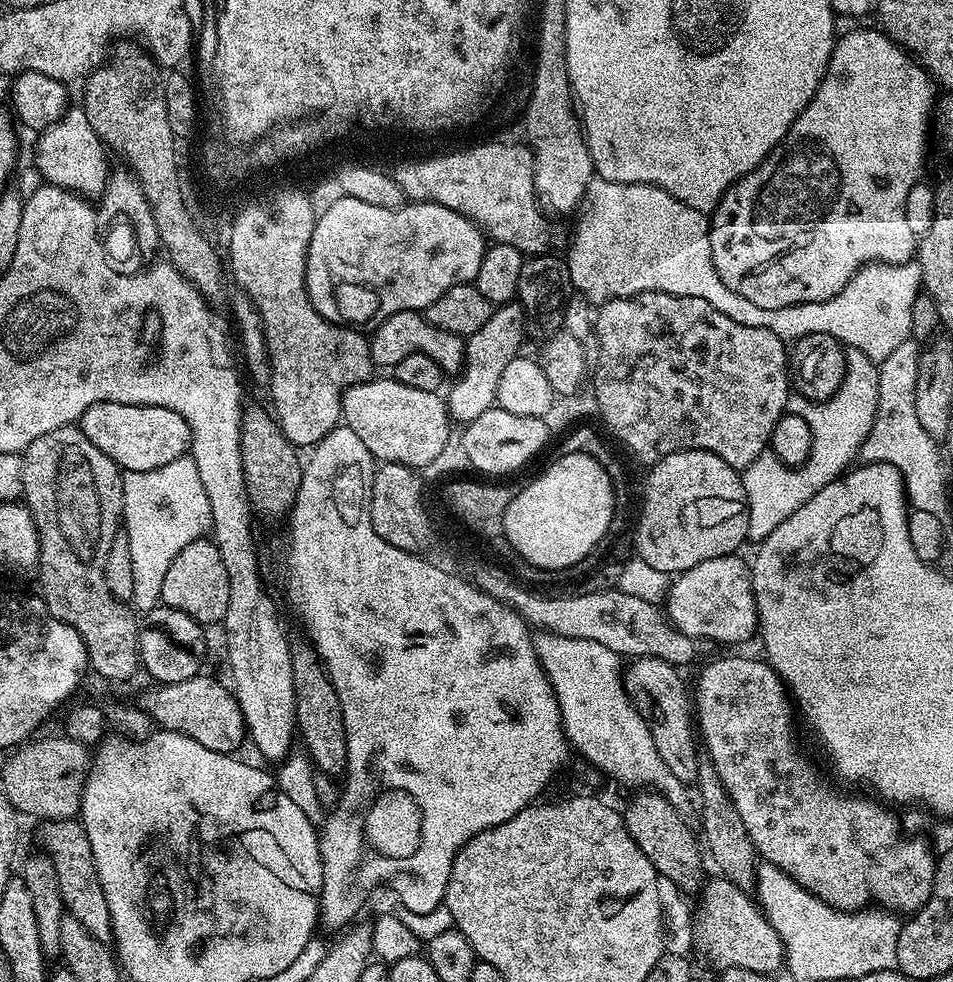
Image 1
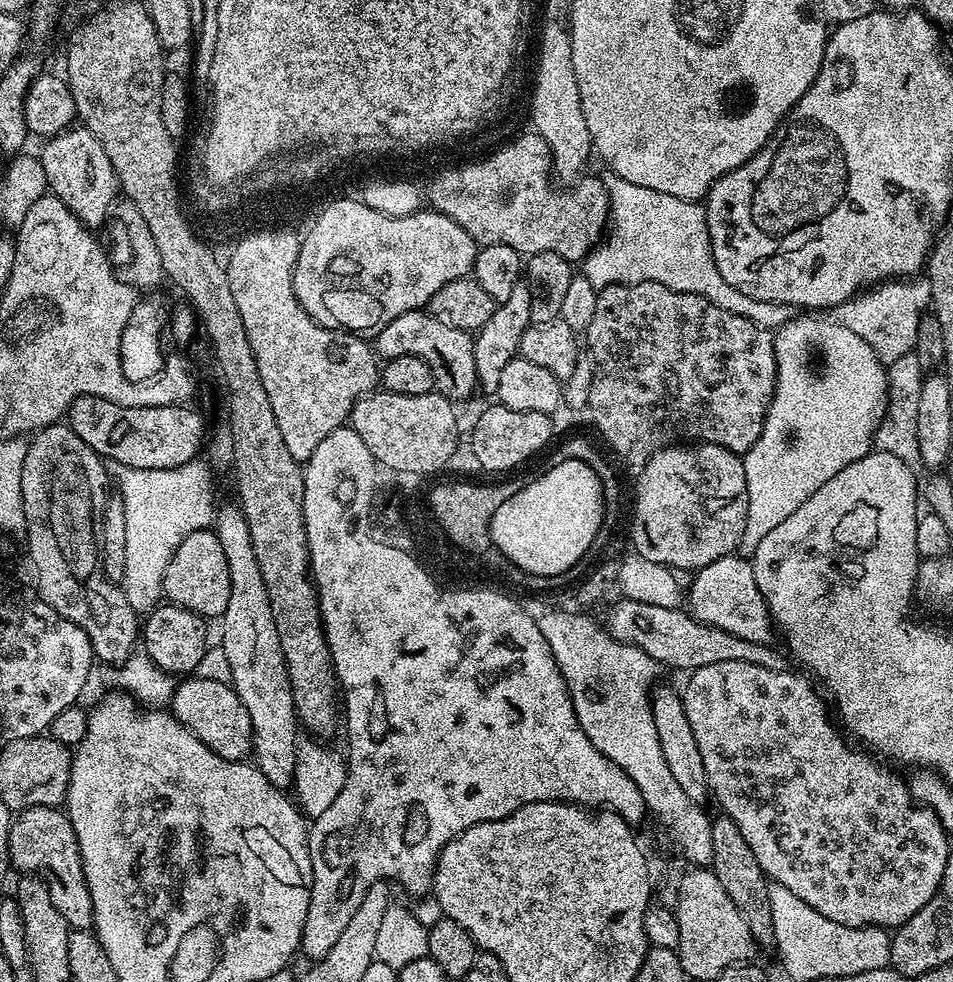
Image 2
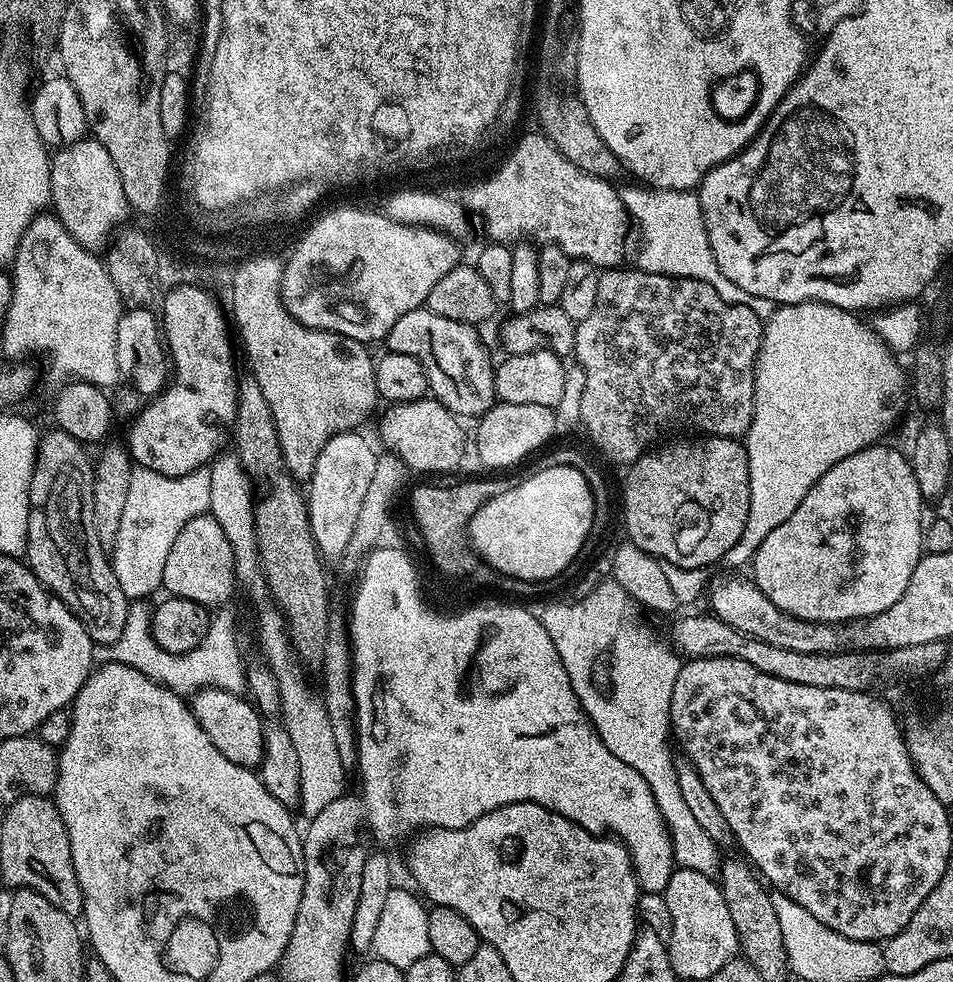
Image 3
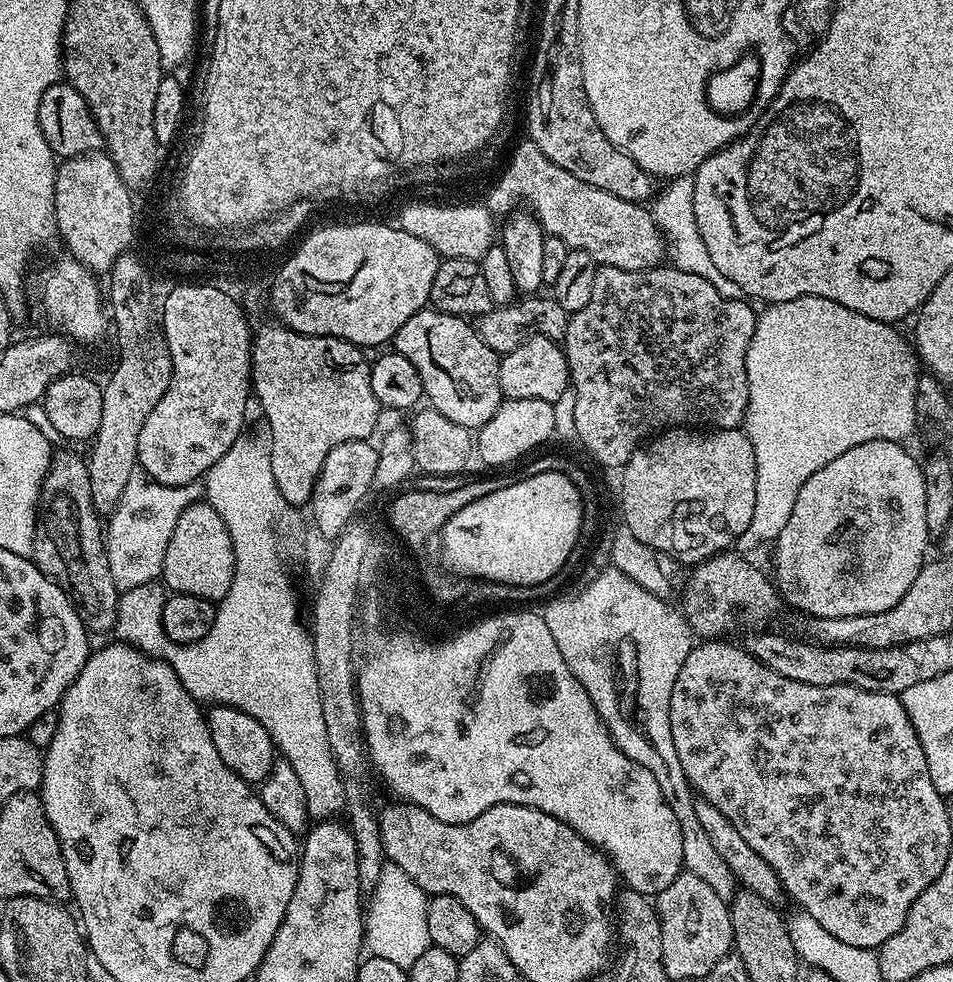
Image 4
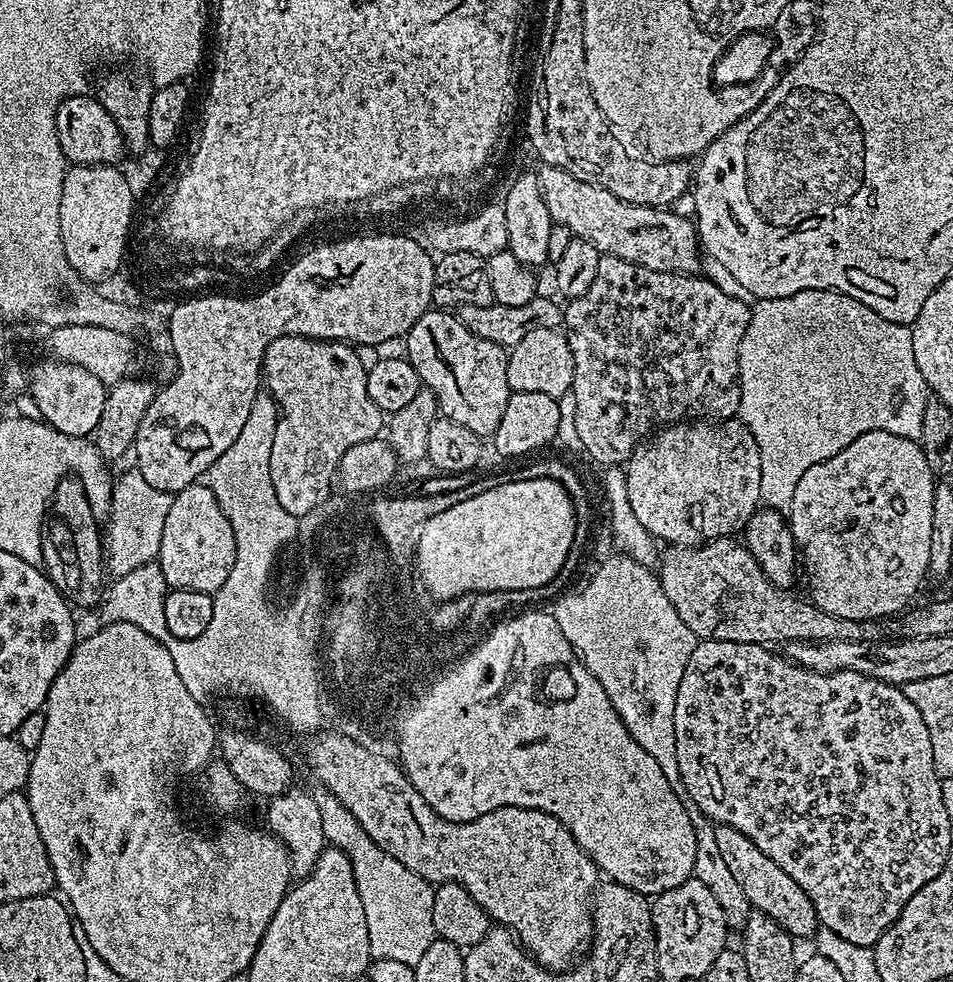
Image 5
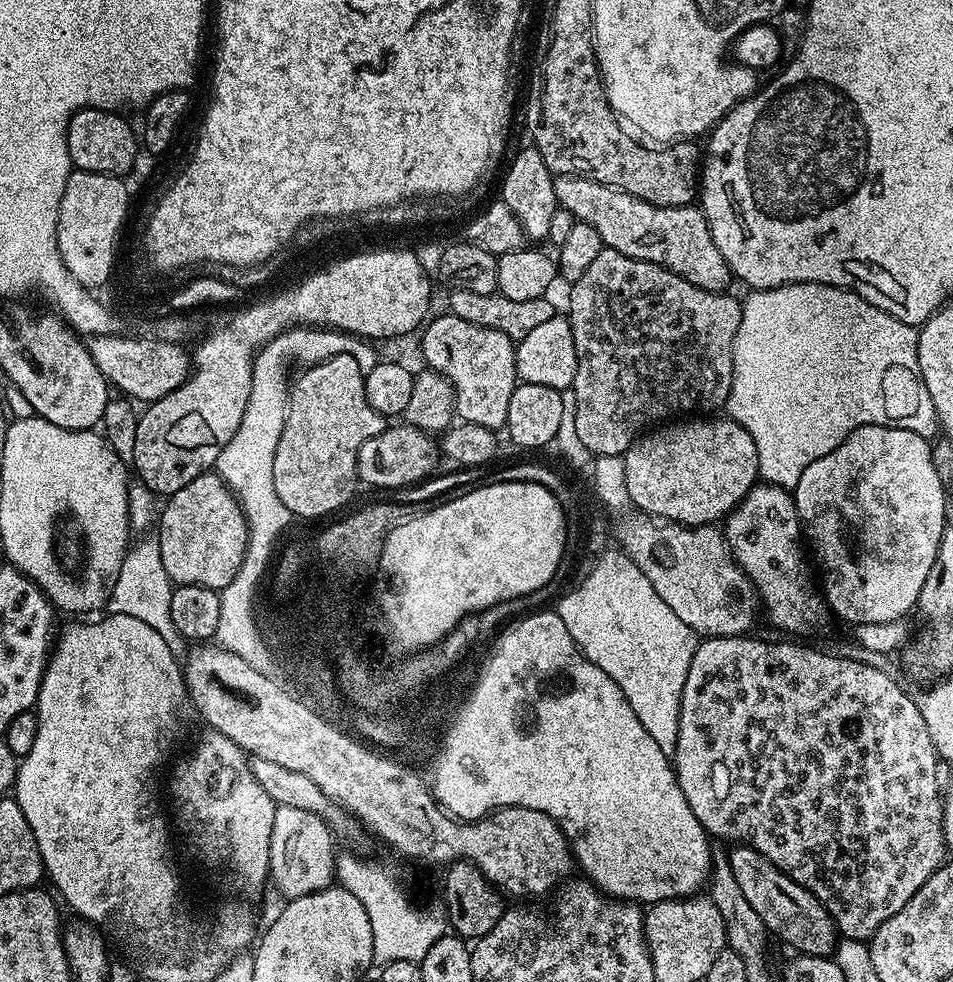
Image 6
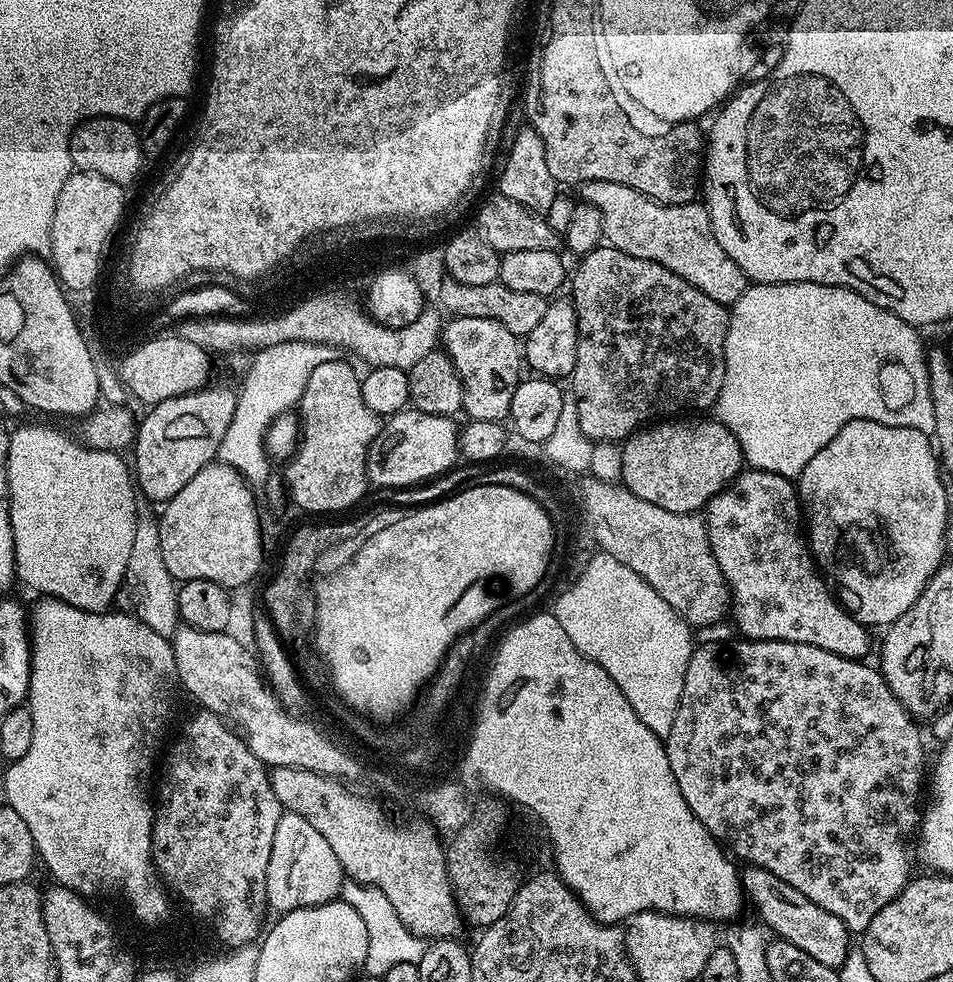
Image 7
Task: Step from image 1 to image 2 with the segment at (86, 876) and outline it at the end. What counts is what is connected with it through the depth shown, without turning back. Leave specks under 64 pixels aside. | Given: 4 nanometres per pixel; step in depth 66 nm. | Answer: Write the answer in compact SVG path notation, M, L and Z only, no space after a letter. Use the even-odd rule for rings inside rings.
M34 806L25 808L13 819L8 835L8 863L17 873L38 877L50 890L50 898L58 914L66 918L69 929L92 928L94 906L90 890L86 886L86 874L82 866L82 854L78 850L78 838L67 811L59 807Z

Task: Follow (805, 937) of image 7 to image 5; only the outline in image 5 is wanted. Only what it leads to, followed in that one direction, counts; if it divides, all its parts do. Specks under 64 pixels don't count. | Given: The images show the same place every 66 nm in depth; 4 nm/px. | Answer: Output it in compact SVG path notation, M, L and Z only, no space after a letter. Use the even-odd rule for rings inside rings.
M716 824L714 839L731 876L738 881L742 894L746 894L749 905L755 911L765 912L770 918L774 918L774 922L778 922L778 926L782 926L782 930L786 930L794 938L815 934L816 928L821 927L821 922L814 902L806 894L806 890L802 890L802 886L798 886L798 882L794 882L794 878L790 878L790 874L782 870L782 866L770 862L770 858L766 858L766 854L762 854L762 850L758 850L758 846L754 846L754 842L746 838L746 834L734 830L734 826Z

